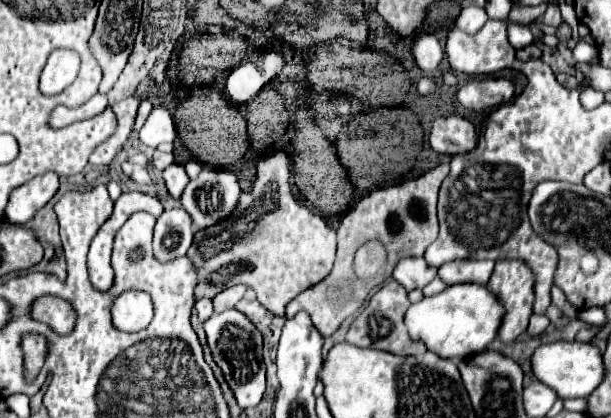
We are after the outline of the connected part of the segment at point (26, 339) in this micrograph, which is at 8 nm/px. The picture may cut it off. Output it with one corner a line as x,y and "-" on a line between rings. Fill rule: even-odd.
29,332
22,337
22,349
24,352
25,378
31,382
43,366
47,344
41,336
37,336
37,333

